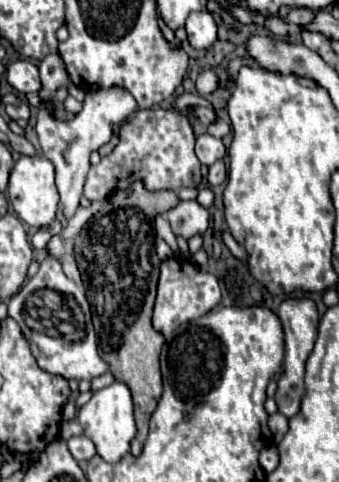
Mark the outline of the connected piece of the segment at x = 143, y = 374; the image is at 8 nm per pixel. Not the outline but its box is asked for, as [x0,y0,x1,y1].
[76,183,178,457]

